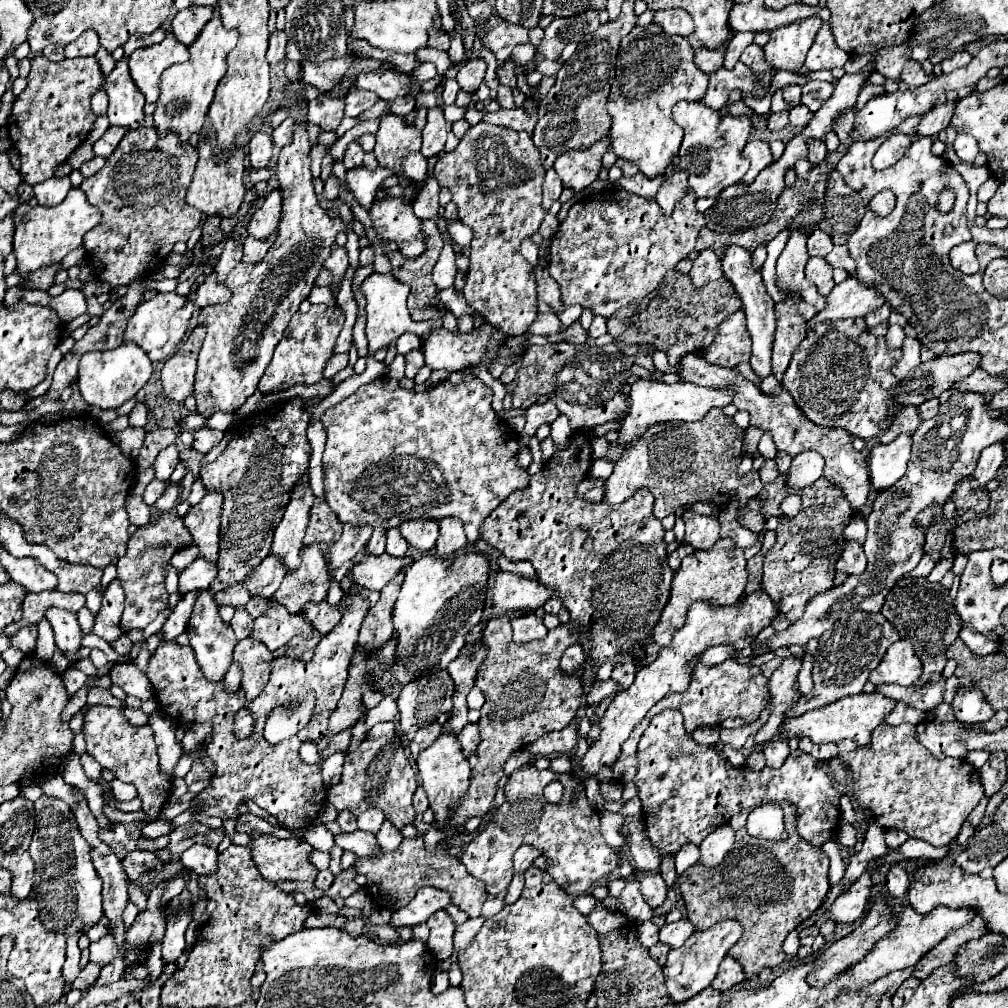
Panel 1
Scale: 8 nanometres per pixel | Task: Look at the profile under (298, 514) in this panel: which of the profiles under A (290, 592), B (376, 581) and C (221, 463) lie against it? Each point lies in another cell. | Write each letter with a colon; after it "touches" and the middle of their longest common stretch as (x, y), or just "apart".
A: touches (300, 560)
B: apart
C: touches (281, 518)

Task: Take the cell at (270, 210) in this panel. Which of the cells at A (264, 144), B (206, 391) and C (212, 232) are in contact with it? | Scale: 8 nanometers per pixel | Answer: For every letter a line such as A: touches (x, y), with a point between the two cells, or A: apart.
A: apart
B: touches (281, 208)
C: apart

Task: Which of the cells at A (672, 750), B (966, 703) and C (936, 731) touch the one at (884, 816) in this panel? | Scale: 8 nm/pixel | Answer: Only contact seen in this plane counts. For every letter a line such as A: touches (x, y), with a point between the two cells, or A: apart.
A: touches (849, 772)
B: apart
C: touches (931, 752)

